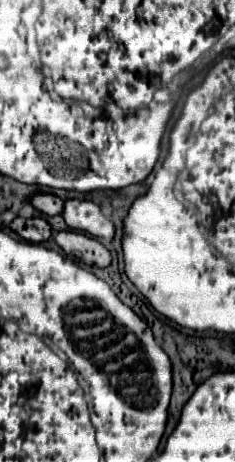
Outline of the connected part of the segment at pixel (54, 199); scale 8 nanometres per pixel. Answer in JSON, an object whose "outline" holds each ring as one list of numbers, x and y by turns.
{"outline":[[38,192,30,198,30,204,40,210,42,214,46,216,56,216,62,212,62,206,64,206,64,200,58,198,56,194,48,194,48,192]]}

